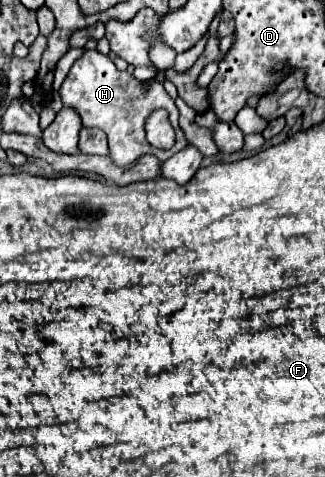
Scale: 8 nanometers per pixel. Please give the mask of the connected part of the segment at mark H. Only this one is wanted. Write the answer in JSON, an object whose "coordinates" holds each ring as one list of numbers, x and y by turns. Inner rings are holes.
{"coordinates":[[84,50,84,54,72,64,66,80,60,86,60,96,66,106,72,106,78,110,82,124,86,128,96,126,108,134,110,158,118,166,130,166,140,154,146,154,146,152,158,156,160,162,164,162,166,158,170,158,172,154,176,154,178,150,188,146,188,142,178,126,178,108,176,108,174,100,168,96,168,92,164,90,164,86,160,82,152,80,150,88,142,90,142,84,132,74,120,72,116,68,116,64,108,56,100,54,98,50],[158,108,164,108,170,114,170,124,176,130,176,144,168,150,154,148,146,140,144,124,146,124,148,116]]}

